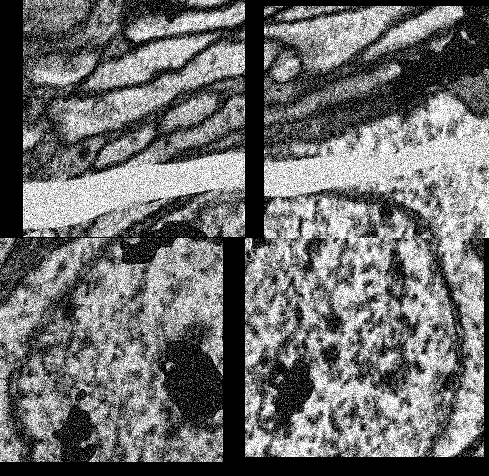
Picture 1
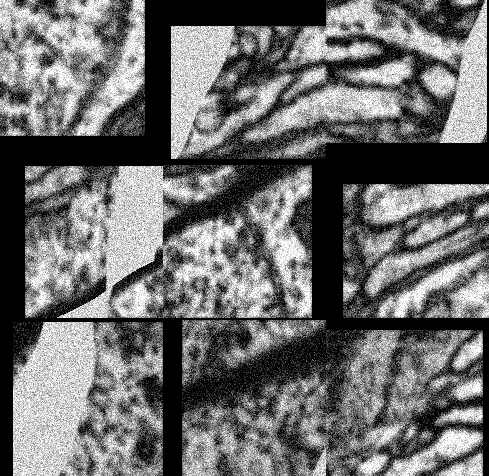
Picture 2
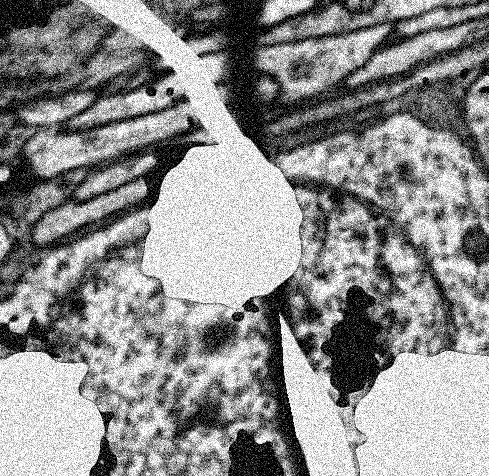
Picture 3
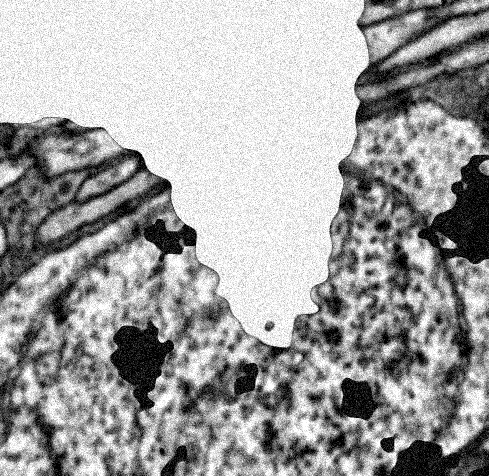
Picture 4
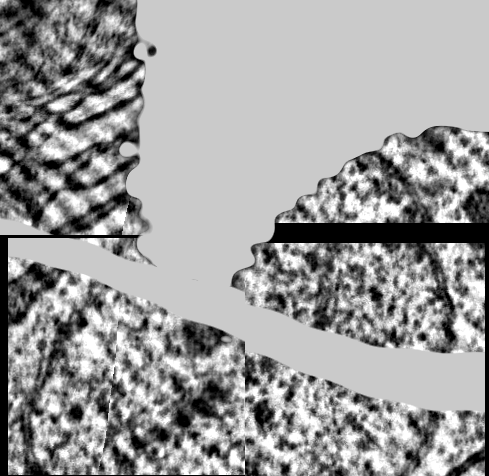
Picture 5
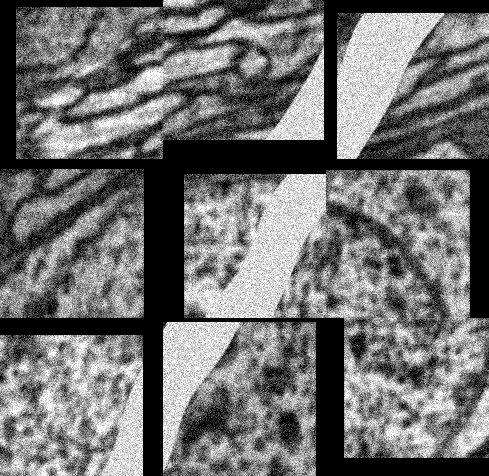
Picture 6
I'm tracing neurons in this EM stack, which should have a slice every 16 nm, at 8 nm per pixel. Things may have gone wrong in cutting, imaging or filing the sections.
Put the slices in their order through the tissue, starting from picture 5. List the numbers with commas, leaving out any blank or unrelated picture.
5, 2, 6, 3, 1, 4

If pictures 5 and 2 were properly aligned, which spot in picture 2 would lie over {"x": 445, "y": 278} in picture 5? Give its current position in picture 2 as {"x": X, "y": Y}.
{"x": 281, "y": 282}

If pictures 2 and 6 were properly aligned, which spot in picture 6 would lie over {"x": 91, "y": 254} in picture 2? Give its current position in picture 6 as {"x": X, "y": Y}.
{"x": 220, "y": 250}

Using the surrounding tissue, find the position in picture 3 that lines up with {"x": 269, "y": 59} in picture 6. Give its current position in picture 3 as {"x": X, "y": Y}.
{"x": 277, "y": 85}

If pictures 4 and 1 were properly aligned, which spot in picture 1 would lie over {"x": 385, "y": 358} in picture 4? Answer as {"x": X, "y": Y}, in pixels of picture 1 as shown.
{"x": 382, "y": 371}

